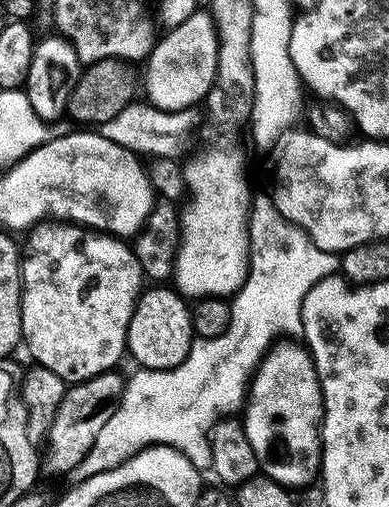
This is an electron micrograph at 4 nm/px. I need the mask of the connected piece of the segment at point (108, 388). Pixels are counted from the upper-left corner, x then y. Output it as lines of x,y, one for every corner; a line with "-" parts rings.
109,371
67,386
47,435
48,455
46,453
42,459
42,469
45,474
71,474
78,467
78,463
86,459
87,453
91,451
95,440
98,439
98,433
119,406
125,382
125,374
120,374
120,371

